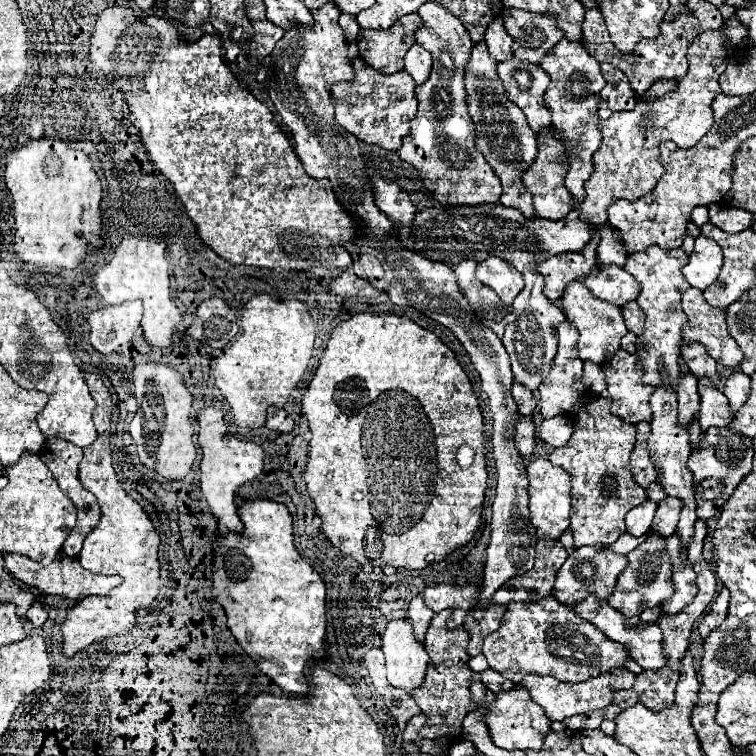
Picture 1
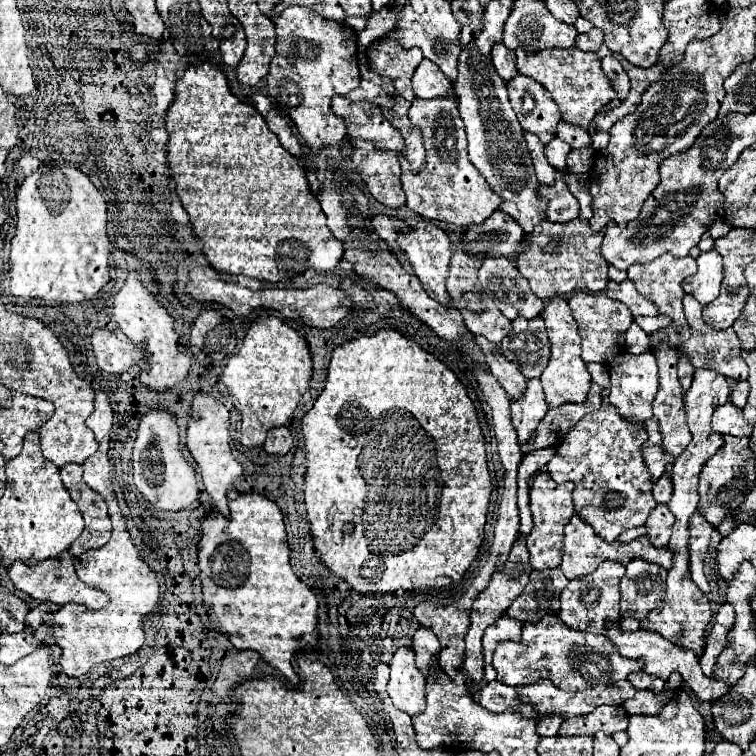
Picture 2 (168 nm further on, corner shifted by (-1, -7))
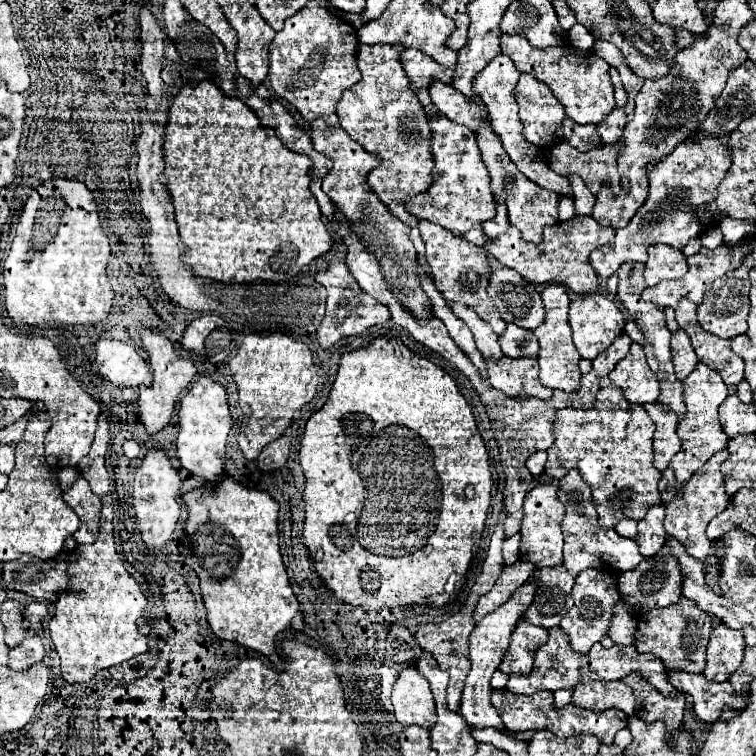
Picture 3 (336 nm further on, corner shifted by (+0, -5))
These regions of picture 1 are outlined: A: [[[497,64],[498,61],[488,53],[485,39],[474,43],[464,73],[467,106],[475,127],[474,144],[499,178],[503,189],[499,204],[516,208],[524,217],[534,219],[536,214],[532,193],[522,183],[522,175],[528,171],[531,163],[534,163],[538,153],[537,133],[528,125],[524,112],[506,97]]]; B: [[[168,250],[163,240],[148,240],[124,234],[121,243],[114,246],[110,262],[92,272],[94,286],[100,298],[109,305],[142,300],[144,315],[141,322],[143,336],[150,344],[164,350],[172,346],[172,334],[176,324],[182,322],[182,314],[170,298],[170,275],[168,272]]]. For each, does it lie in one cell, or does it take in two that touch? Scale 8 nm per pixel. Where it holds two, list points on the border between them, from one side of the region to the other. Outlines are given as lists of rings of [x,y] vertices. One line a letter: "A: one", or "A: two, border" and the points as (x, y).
A: one
B: one

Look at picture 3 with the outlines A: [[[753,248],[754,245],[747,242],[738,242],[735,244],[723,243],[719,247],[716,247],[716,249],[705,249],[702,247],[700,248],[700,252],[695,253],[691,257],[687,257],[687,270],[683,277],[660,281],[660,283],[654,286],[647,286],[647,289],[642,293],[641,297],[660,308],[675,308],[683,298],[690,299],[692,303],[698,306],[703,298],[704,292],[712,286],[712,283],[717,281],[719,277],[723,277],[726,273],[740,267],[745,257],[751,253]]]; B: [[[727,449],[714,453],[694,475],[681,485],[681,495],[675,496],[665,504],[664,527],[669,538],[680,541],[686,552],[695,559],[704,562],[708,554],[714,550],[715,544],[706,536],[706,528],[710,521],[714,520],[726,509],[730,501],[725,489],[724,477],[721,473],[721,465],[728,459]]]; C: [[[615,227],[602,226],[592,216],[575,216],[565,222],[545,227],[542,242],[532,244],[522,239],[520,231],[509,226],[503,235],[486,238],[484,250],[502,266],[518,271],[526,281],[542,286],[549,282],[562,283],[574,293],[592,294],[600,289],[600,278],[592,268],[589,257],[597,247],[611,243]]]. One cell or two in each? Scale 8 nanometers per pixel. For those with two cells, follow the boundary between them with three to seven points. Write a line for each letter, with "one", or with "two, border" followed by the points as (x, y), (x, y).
A: one
B: one
C: one

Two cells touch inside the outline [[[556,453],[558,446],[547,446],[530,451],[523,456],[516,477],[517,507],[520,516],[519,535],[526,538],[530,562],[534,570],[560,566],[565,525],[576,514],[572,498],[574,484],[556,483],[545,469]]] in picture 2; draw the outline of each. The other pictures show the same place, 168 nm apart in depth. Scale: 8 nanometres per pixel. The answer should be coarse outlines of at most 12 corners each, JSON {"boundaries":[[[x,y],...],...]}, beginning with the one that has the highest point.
{"boundaries":[[[558,446],[535,449],[519,464],[517,507],[519,535],[533,526],[530,482],[558,453]],[[546,469],[530,482],[534,570],[560,566],[565,525],[576,514],[572,482]]]}

